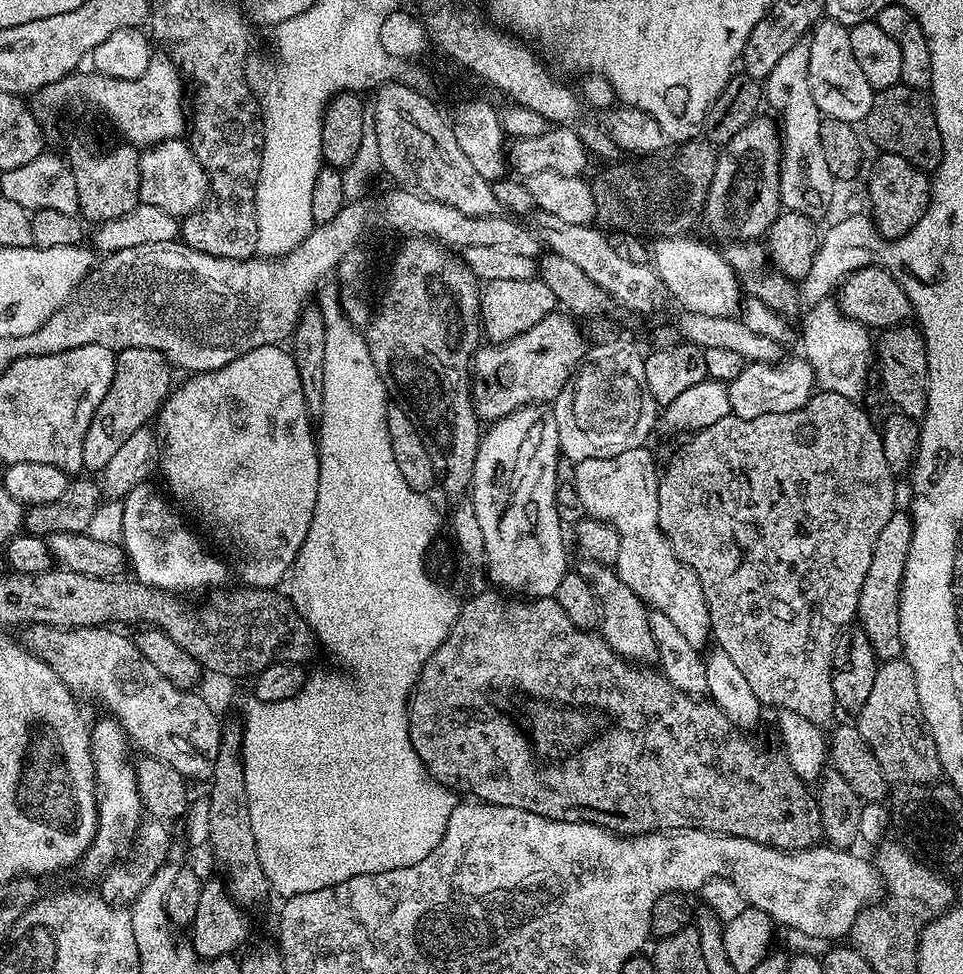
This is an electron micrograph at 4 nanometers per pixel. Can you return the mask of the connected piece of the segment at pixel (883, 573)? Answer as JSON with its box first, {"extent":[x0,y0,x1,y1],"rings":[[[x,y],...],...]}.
{"extent":[856,510,912,661],"rings":[[[898,510],[882,526],[878,542],[870,558],[870,570],[866,570],[866,582],[862,582],[862,594],[858,594],[856,620],[858,626],[870,638],[876,651],[877,661],[898,660],[904,655],[902,634],[898,630],[900,621],[900,583],[906,570],[906,558],[910,554],[912,541],[912,518],[907,511]]]}

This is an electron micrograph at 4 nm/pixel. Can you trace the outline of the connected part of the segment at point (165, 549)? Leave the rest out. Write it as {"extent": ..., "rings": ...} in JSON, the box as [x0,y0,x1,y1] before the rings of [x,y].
{"extent":[119,482,229,594],"rings":[[[148,482],[139,484],[122,500],[124,509],[119,539],[122,541],[127,567],[130,572],[132,568],[131,575],[136,583],[173,594],[207,593],[209,590],[223,589],[229,583],[229,565],[227,568],[218,557],[211,556],[204,549],[203,542],[184,525],[185,517],[169,503],[165,493],[155,492],[150,485]]]}

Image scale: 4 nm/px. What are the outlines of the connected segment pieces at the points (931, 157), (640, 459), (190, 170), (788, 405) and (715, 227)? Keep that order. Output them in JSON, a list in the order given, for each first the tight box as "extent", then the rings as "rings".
[{"extent":[862,83,942,174],"rings":[[[899,83],[889,88],[881,88],[875,93],[870,112],[862,123],[863,131],[877,144],[880,152],[898,154],[906,158],[915,168],[929,174],[935,172],[942,162],[942,134],[938,134],[936,112],[927,95]]]},{"extent":[574,446,712,649],"rings":[[[641,446],[634,450],[626,450],[626,454],[618,454],[614,458],[586,458],[579,461],[575,465],[576,476],[574,475],[578,498],[582,502],[585,513],[591,519],[609,524],[618,534],[620,545],[618,546],[618,558],[614,565],[618,578],[622,578],[622,582],[630,586],[630,590],[634,590],[634,594],[638,594],[638,598],[644,601],[651,611],[666,614],[666,618],[670,618],[670,622],[678,626],[678,631],[686,637],[686,642],[690,642],[690,646],[703,649],[704,643],[709,643],[712,635],[706,594],[702,594],[702,586],[691,568],[686,567],[674,554],[666,534],[660,528],[658,468],[656,472],[652,456],[646,449],[647,447]]]},{"extent":[140,139,208,218],"rings":[[[183,139],[167,140],[141,155],[140,198],[143,203],[156,206],[177,218],[190,215],[207,200],[208,175]]]},{"extent":[726,358,817,420],"rings":[[[803,358],[787,360],[779,364],[745,363],[742,374],[726,386],[733,416],[753,420],[762,418],[762,414],[786,414],[798,410],[813,396],[817,382],[808,361]]]},{"extent":[702,118,782,242],"rings":[[[757,118],[747,124],[716,157],[714,178],[710,182],[708,196],[704,199],[702,217],[708,223],[712,236],[723,242],[743,242],[745,240],[759,241],[767,237],[768,228],[775,222],[782,211],[779,194],[781,133],[771,120]]]}]

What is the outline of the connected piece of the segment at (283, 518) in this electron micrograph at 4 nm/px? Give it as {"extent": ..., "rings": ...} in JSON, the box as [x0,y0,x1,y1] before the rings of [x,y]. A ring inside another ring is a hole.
{"extent":[154,344,320,588],"rings":[[[271,344],[258,346],[258,350],[250,350],[250,354],[242,354],[242,358],[234,358],[234,362],[218,370],[197,372],[189,375],[187,379],[188,381],[181,388],[180,385],[173,387],[168,393],[168,398],[160,407],[158,419],[154,424],[154,431],[158,437],[158,472],[164,475],[170,496],[172,491],[171,499],[189,517],[197,516],[216,535],[217,542],[224,544],[225,550],[236,559],[234,572],[235,575],[236,572],[240,575],[241,585],[249,588],[276,588],[283,580],[285,583],[286,577],[292,571],[292,563],[298,558],[298,550],[302,550],[302,542],[306,542],[306,534],[314,518],[314,502],[318,498],[320,454],[317,441],[314,439],[313,421],[309,420],[306,414],[302,382],[298,382],[298,366],[294,366],[294,358],[287,347]]]}

